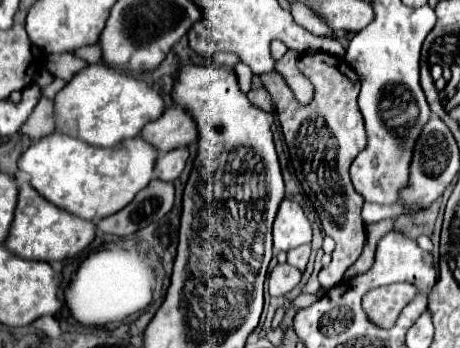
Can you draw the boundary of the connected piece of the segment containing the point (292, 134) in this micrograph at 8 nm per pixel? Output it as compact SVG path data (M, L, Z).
M327 52L299 56L297 68L315 88L313 100L309 104L301 104L285 78L275 70L261 74L261 82L277 106L279 124L289 146L295 174L305 194L315 204L325 234L335 240L333 260L319 272L321 286L335 286L343 278L343 272L359 258L365 244L365 224L361 218L365 200L355 192L349 178L351 162L367 144L363 116L357 108L359 76L345 60L333 58Z

